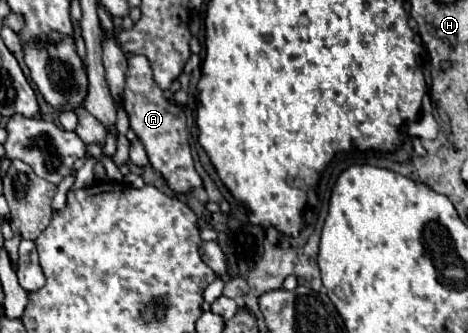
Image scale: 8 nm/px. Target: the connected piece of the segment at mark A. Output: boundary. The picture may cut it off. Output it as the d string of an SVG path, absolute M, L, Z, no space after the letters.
M133 55L129 59L129 69L127 69L127 79L125 79L125 111L131 121L131 129L137 133L139 141L143 143L149 163L155 171L163 175L167 185L175 193L191 193L197 187L203 187L201 177L195 171L193 157L191 157L191 147L189 147L189 135L187 135L187 125L185 125L185 113L183 107L175 105L167 97L163 97L163 89L157 87L153 81L153 71L149 65L149 59L143 55Z

